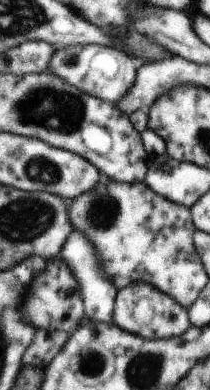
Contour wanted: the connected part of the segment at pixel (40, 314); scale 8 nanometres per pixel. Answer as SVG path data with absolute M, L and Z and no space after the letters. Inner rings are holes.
M59 256L48 260L48 267L34 277L28 293L22 303L24 321L30 323L35 330L66 331L73 333L80 327L80 321L85 317L84 303L80 297L80 287L72 271Z

